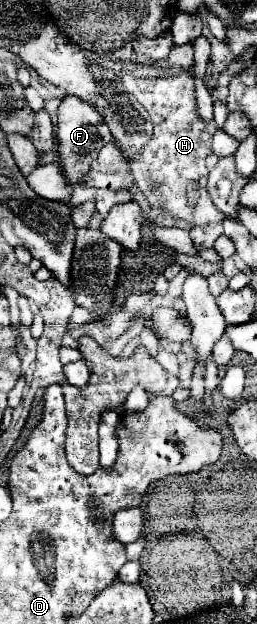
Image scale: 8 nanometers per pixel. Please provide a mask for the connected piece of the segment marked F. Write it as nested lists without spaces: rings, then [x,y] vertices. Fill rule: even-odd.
[[[67,95],[57,111],[57,159],[59,159],[59,167],[63,167],[63,175],[67,175],[67,183],[77,185],[81,181],[83,175],[87,175],[89,165],[97,159],[99,151],[103,145],[107,145],[109,141],[113,141],[109,127],[101,125],[103,117],[89,105],[83,103],[77,97]]]

